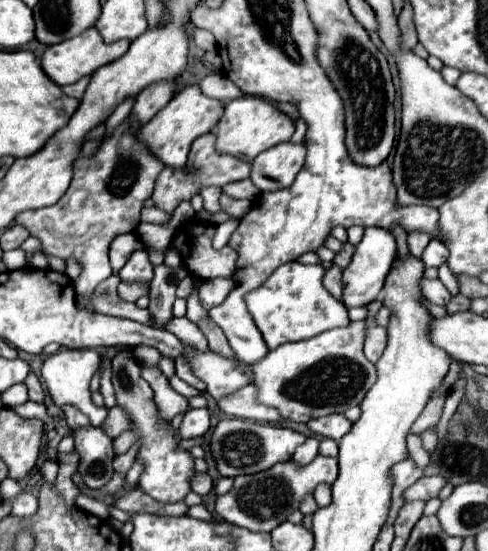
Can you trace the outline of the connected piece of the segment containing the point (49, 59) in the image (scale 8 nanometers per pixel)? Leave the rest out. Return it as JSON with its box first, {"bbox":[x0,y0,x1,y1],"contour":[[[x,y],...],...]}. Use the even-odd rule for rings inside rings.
{"bbox":[41,26,131,86],"contour":[[[91,26],[85,32],[81,32],[79,36],[73,36],[71,40],[65,40],[65,42],[49,46],[45,50],[43,58],[41,58],[41,66],[43,66],[45,74],[51,76],[53,82],[57,82],[59,86],[65,86],[65,84],[73,84],[79,78],[93,74],[97,68],[117,60],[119,56],[123,56],[127,52],[129,44],[131,44],[131,40],[119,40],[115,44],[105,44],[105,40],[101,38],[99,30],[95,26]]]}

